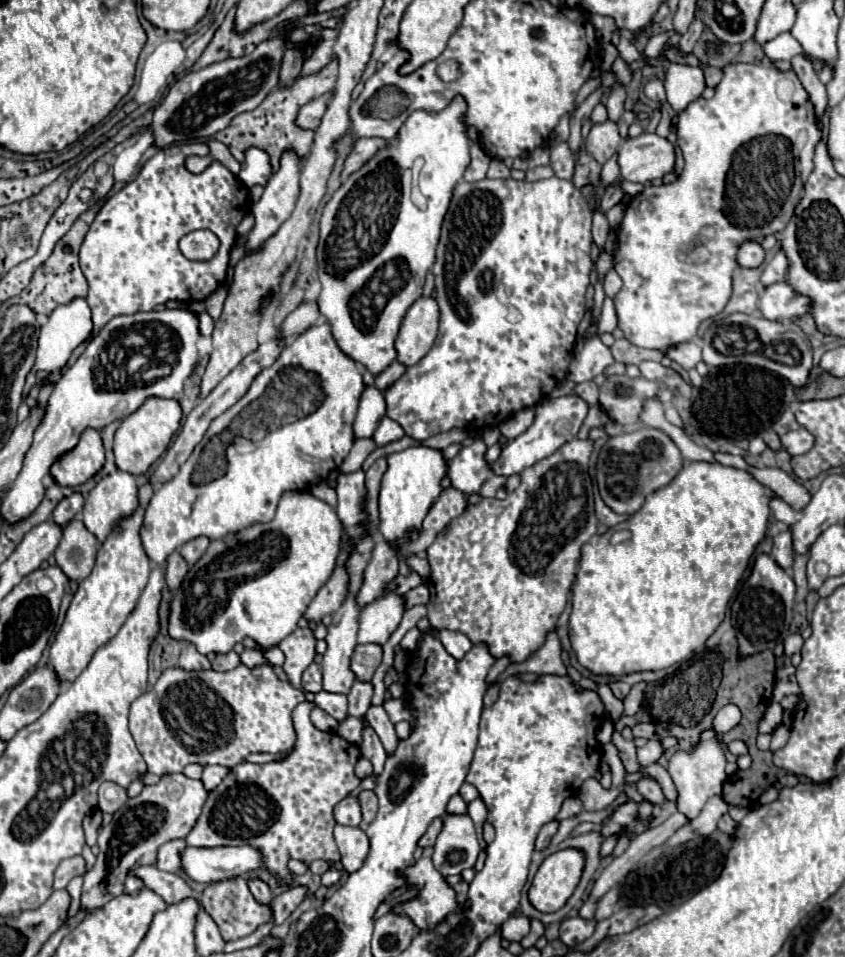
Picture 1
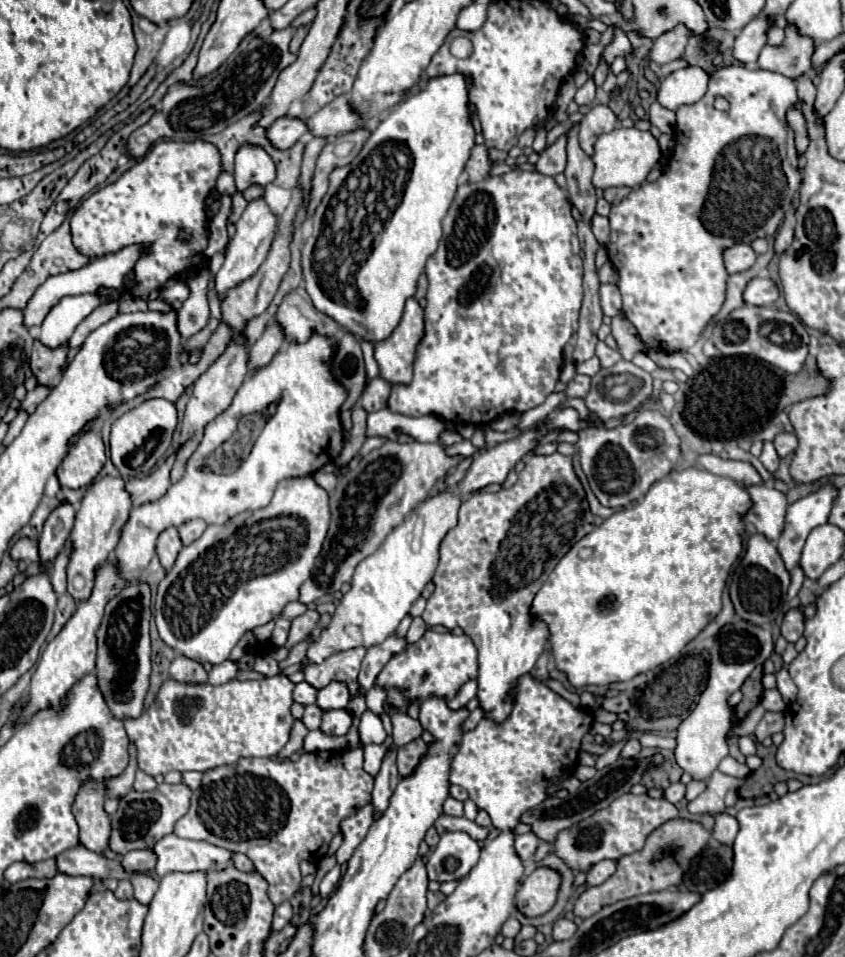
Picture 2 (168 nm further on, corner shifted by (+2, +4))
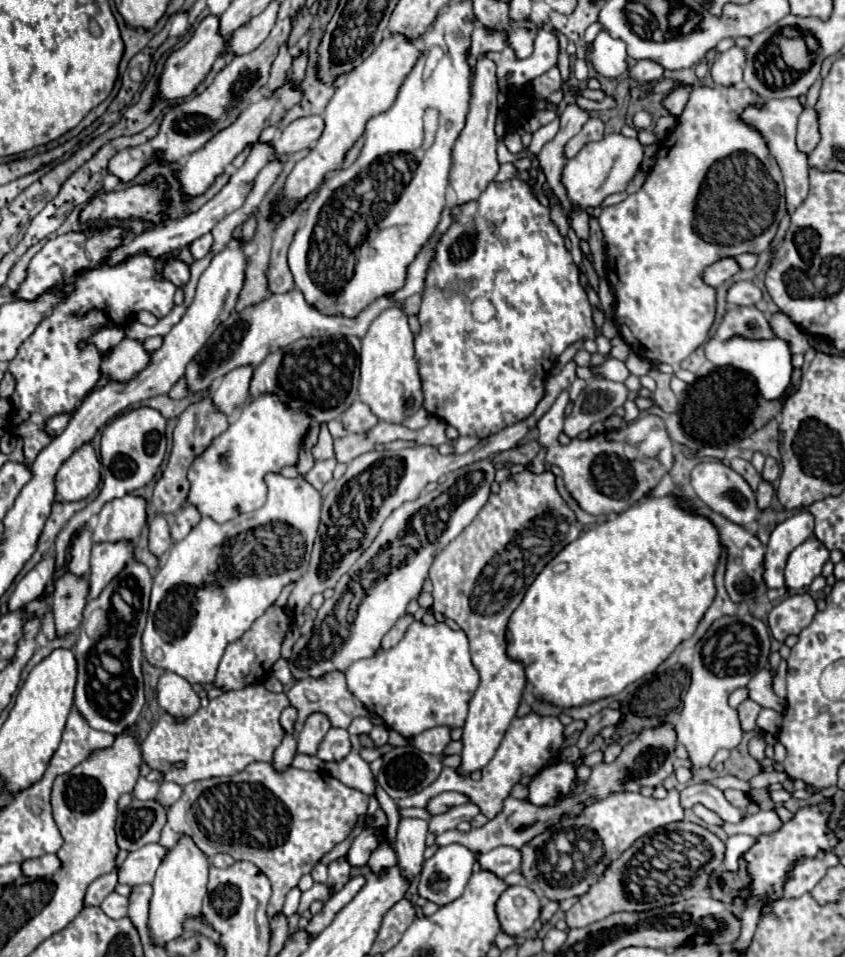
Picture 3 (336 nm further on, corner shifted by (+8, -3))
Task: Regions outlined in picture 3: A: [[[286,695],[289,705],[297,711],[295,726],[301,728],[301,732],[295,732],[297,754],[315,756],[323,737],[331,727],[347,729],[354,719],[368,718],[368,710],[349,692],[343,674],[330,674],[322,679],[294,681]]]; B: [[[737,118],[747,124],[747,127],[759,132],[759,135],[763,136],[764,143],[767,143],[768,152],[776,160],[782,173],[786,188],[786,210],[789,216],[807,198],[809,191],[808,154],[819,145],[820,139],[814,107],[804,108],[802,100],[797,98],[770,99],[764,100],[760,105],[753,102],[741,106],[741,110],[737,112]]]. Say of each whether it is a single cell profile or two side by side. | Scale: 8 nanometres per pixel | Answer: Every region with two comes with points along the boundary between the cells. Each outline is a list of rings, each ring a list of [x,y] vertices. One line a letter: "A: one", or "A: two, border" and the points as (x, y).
A: two, border (332, 726), (323, 714), (316, 711), (304, 722), (301, 728)
B: two, border (804, 108), (797, 121), (795, 145), (800, 151), (807, 154)

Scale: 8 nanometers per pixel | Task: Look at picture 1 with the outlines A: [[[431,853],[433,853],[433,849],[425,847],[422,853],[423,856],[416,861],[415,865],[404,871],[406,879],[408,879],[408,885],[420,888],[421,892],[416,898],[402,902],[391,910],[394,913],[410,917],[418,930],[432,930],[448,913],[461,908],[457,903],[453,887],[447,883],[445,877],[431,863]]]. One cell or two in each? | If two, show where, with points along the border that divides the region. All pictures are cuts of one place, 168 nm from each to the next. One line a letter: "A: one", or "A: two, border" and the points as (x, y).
A: one

